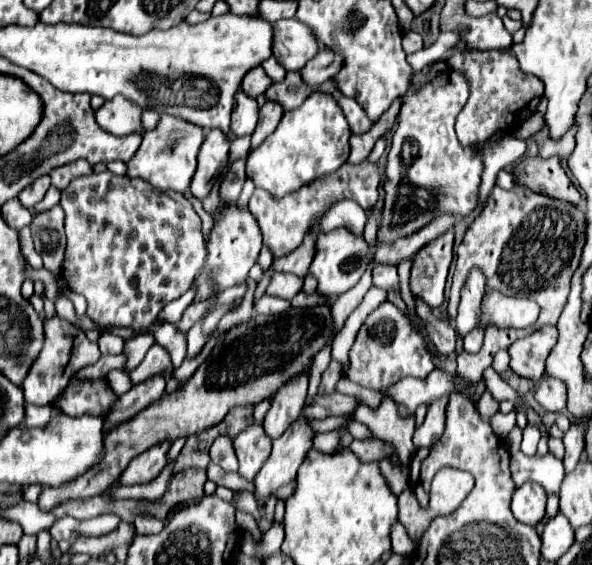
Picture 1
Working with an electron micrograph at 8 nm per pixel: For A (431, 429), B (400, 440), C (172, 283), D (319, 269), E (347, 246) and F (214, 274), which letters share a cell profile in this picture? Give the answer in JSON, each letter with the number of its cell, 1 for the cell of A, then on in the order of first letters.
{"A":1,"B":2,"C":3,"D":4,"E":4,"F":5}

